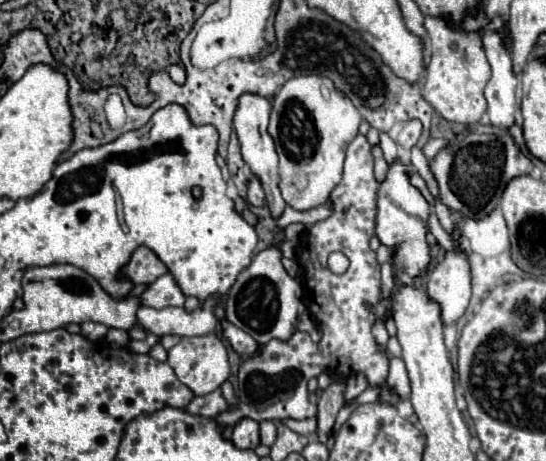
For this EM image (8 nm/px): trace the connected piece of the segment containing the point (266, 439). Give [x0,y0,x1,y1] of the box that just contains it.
[261,421,277,445]

